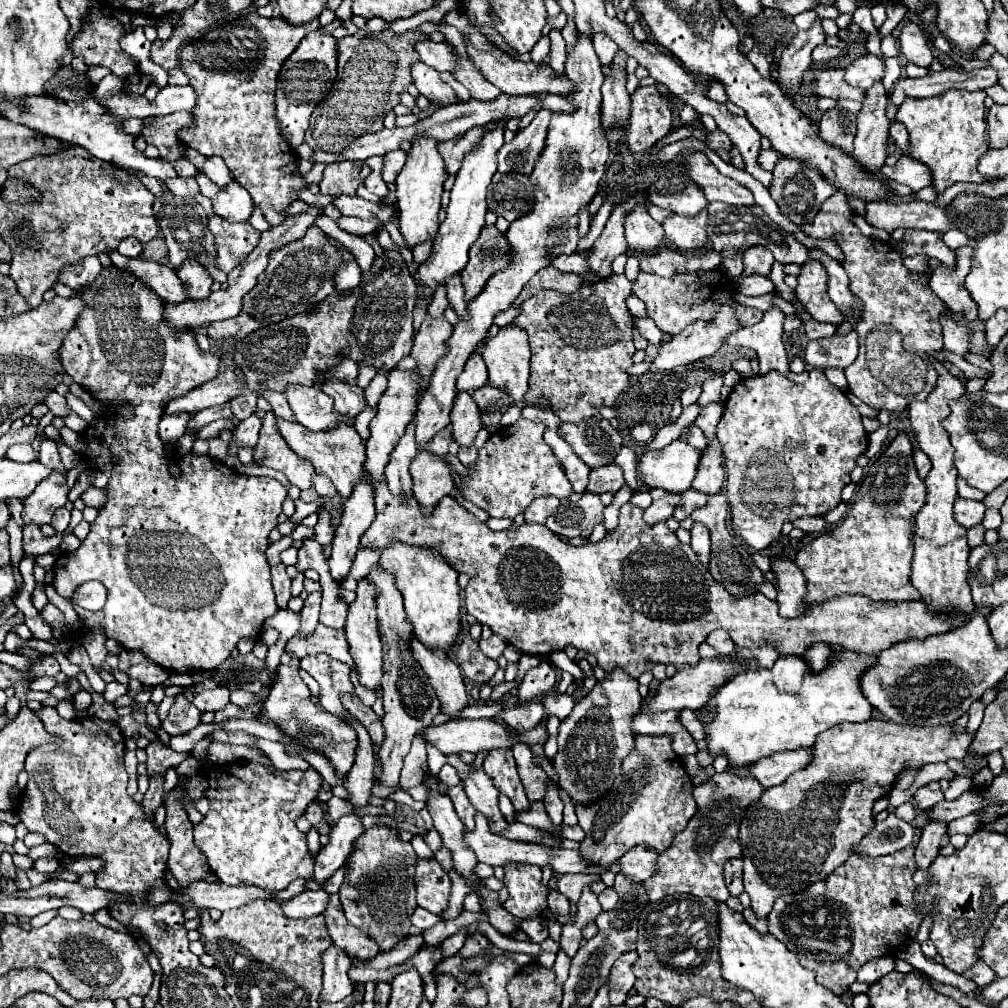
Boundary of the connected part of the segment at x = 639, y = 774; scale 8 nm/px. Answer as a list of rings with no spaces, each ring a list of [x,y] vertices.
[[[636,735],[636,747],[622,761],[622,775],[614,781],[614,789],[594,805],[594,809],[576,809],[578,825],[586,837],[580,843],[580,855],[590,867],[608,869],[622,853],[634,845],[648,845],[656,853],[666,851],[674,837],[686,827],[696,813],[692,799],[692,781],[682,765],[672,763],[676,755],[670,749],[670,737]]]

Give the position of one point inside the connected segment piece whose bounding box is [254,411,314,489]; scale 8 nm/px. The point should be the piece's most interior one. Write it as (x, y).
(271, 451)

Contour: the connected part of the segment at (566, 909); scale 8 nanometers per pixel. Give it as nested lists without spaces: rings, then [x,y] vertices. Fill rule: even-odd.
[[[550,889],[546,903],[548,903],[550,913],[554,913],[554,915],[570,915],[570,901],[560,891]]]

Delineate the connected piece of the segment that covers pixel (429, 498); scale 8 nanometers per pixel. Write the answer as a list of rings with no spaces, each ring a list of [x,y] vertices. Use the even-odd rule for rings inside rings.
[[[418,453],[410,465],[410,475],[414,483],[414,497],[426,517],[432,515],[432,509],[442,497],[454,491],[454,479],[450,477],[448,465],[442,461],[442,457],[432,453]]]

